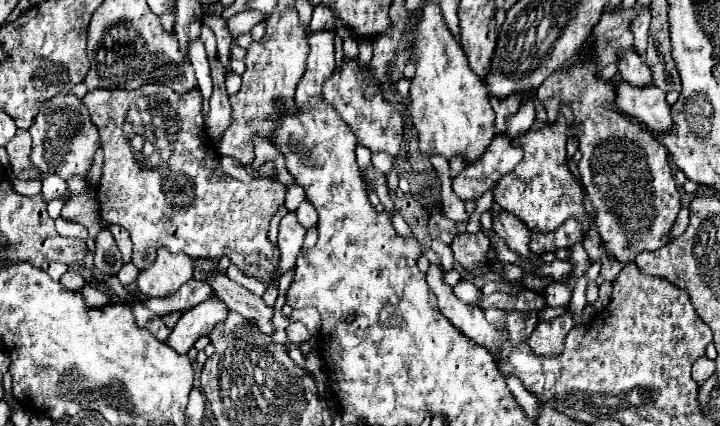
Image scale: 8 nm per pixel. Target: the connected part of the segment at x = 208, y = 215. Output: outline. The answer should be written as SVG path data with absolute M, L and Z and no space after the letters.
M151 84L149 90L137 90L137 92L135 90L126 92L126 89L121 90L120 88L115 90L97 89L95 92L86 94L82 102L87 107L87 110L89 110L89 116L93 120L93 124L99 128L101 146L103 146L103 152L105 152L103 176L101 176L101 182L99 182L99 188L97 188L99 214L109 224L119 224L119 226L123 226L131 234L131 240L133 240L133 264L139 270L151 266L155 256L157 256L157 250L165 246L171 252L183 252L183 254L187 254L193 260L199 260L199 258L219 260L219 258L227 256L231 260L231 264L237 266L243 274L261 278L261 282L267 284L267 286L269 284L277 284L277 278L273 278L273 274L275 274L275 270L279 266L279 248L275 244L271 244L267 232L269 232L269 222L271 222L273 214L283 204L283 198L285 198L283 184L277 182L277 180L265 180L265 178L253 180L249 184L243 184L243 182L227 176L223 170L219 170L219 158L215 154L205 154L205 152L209 152L209 140L207 140L205 128L203 128L203 98L199 96L199 92L193 90L193 92L185 94L185 96L177 96L171 88L167 88L163 84Z

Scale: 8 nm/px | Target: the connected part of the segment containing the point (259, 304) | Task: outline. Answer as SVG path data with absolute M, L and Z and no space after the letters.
M225 274L209 276L209 284L217 292L217 296L229 306L229 310L239 312L241 316L245 316L249 320L255 320L263 334L273 336L273 332L275 332L275 326L271 322L273 308L269 308L259 296L253 296L243 286L231 282Z

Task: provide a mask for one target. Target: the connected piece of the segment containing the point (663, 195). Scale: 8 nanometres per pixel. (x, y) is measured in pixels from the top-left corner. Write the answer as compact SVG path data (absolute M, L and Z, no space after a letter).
M589 54L573 60L565 72L557 70L545 78L537 88L537 100L543 102L559 96L563 102L571 102L575 126L579 128L579 150L583 154L579 172L597 212L603 248L629 264L639 252L657 250L667 244L669 230L681 210L679 190L671 176L667 150L651 132L613 108L613 84L599 82L593 70L595 66Z

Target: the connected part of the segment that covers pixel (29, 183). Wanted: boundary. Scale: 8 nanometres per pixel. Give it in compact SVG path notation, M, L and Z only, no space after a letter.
M11 178L11 182L13 182L13 190L17 194L37 196L41 192L41 182L39 180L19 180L19 178Z

